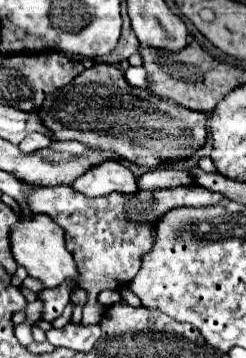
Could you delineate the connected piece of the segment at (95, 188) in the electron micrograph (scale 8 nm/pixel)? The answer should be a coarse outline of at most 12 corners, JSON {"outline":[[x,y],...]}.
{"outline":[[118,160],[88,168],[70,188],[84,196],[136,192]]}

